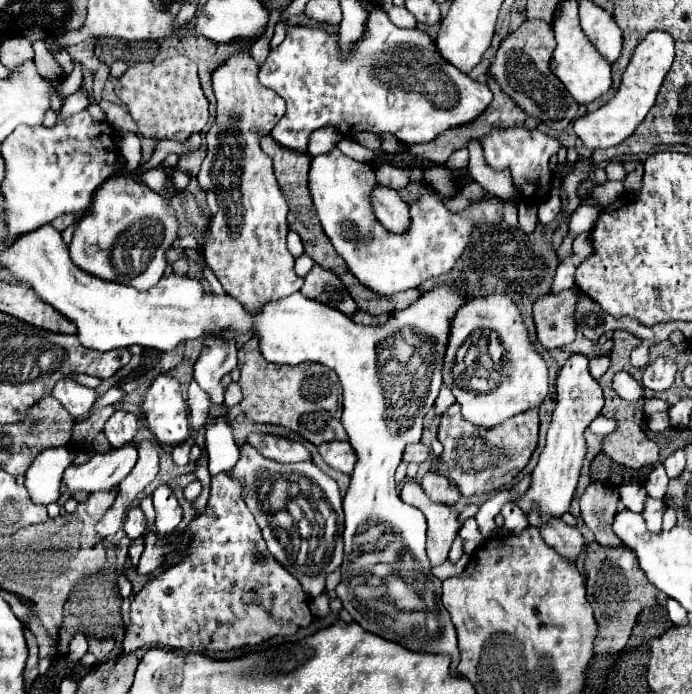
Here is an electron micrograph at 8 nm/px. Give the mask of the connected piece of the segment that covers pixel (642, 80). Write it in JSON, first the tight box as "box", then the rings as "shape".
{"box":[573,32,675,150],"shape":[[[649,32],[635,48],[629,66],[623,74],[621,86],[617,90],[617,94],[599,110],[595,112],[587,112],[585,116],[577,118],[573,128],[577,132],[577,136],[583,140],[583,144],[591,150],[595,148],[611,148],[615,144],[621,144],[625,138],[629,138],[635,128],[641,124],[641,120],[647,116],[647,112],[651,110],[651,106],[655,104],[657,92],[663,84],[665,74],[671,68],[675,56],[675,48],[673,48],[673,38],[667,36],[667,32]]]}

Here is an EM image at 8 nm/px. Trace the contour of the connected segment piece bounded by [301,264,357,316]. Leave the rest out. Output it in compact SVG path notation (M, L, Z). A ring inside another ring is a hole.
M315 264L305 276L301 294L327 306L333 306L347 316L357 310L357 304L355 300L351 300L347 288L343 288L343 282L333 272L327 272L327 268L319 268L319 264Z

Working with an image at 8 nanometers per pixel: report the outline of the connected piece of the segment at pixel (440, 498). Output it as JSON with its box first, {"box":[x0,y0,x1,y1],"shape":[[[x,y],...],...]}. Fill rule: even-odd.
{"box":[421,472,461,506],"shape":[[[427,472],[427,474],[423,476],[423,480],[421,480],[421,486],[423,486],[425,494],[427,494],[431,500],[439,502],[439,504],[455,506],[455,504],[459,502],[459,498],[461,498],[457,486],[451,484],[447,478],[443,478],[443,476],[437,474],[437,472]]]}

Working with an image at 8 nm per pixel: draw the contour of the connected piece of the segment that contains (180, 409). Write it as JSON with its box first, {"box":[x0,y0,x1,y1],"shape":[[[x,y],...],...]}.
{"box":[145,374,189,444],"shape":[[[159,374],[145,396],[149,430],[161,444],[179,444],[189,438],[189,418],[183,390],[171,374]]]}

